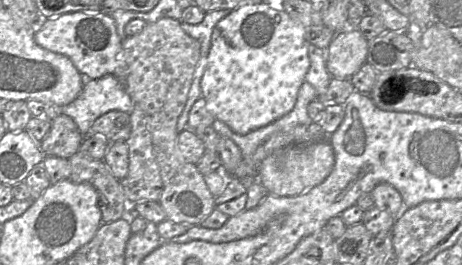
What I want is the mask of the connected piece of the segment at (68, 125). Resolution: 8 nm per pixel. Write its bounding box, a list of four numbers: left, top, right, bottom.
[39,113,83,159]

